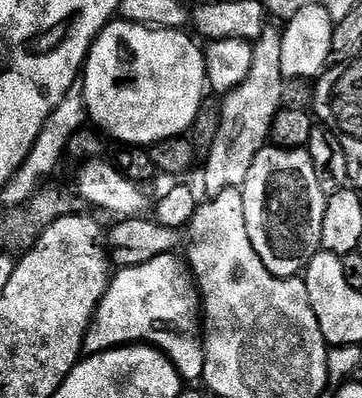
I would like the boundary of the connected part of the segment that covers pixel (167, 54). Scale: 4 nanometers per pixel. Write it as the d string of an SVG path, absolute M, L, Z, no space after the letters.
M121 18L106 25L86 55L84 75L80 80L82 99L86 102L85 115L99 133L107 132L122 146L153 146L181 137L193 129L202 101L207 99L208 85L203 49L193 35L186 34L176 28L145 28Z

